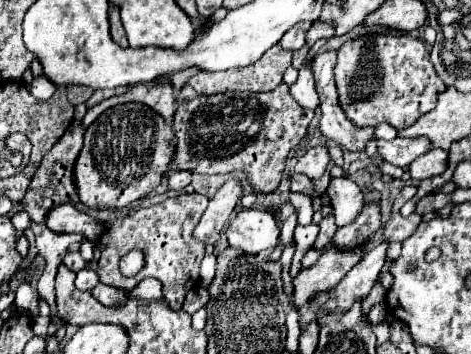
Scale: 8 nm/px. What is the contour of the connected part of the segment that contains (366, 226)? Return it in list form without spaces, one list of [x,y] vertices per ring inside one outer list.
[[[373,200],[365,204],[363,214],[359,214],[359,218],[351,226],[339,228],[335,236],[331,238],[331,242],[337,250],[353,250],[353,248],[363,246],[379,228],[381,228],[379,202]]]

